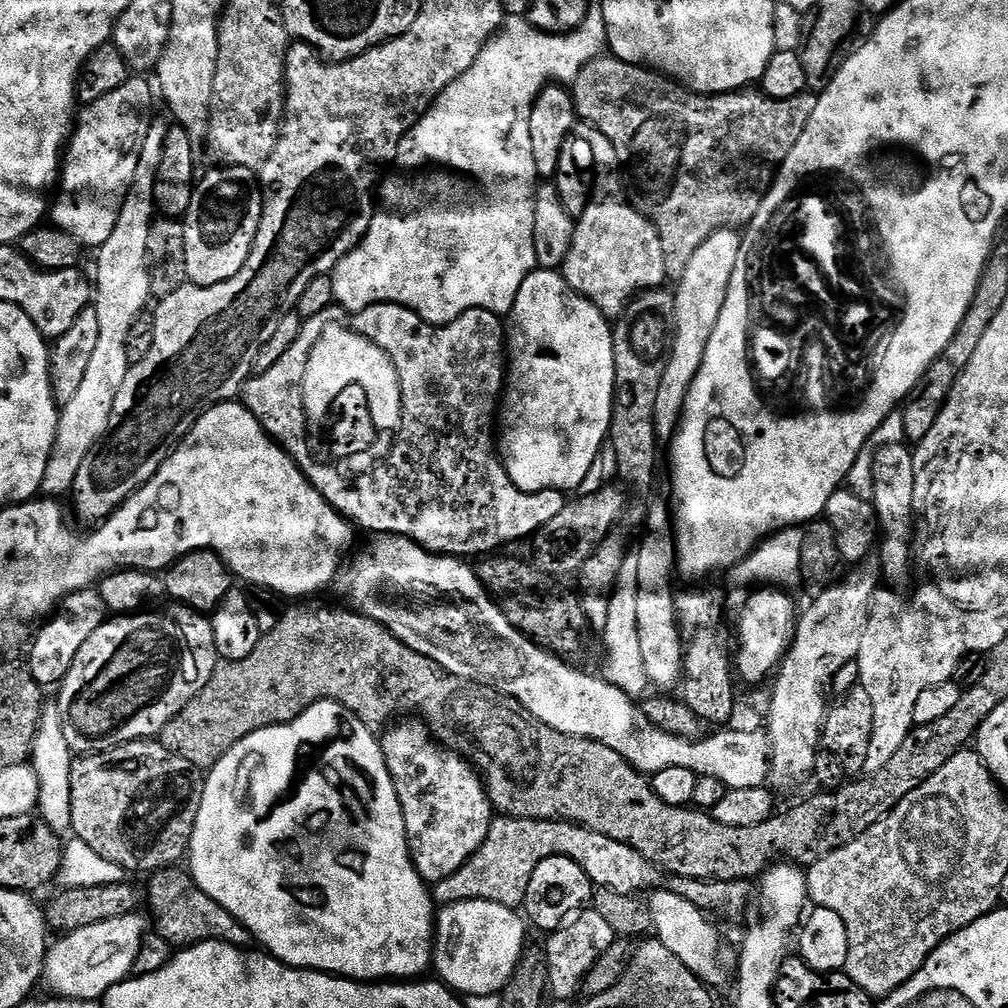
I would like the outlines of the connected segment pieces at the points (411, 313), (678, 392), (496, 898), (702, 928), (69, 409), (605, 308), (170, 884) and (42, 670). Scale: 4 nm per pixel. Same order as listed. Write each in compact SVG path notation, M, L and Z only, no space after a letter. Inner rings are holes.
M371 304L361 312L353 312L350 316L350 328L357 334L376 343L382 351L385 351L394 364L398 374L398 383L401 387L401 410L404 412L404 436L400 436L400 444L396 448L396 456L392 456L392 464L388 468L380 468L372 480L356 484L352 492L341 488L338 494L330 494L329 504L351 522L357 529L365 528L371 534L387 534L390 536L405 536L407 540L413 540L421 548L428 549L441 556L455 556L457 558L469 558L468 556L483 557L485 554L495 553L503 544L512 544L515 540L524 540L535 537L537 530L546 526L550 518L557 517L566 503L565 493L559 492L557 488L542 490L541 492L523 492L510 482L510 478L504 469L504 461L500 458L498 451L498 436L494 429L498 424L498 409L502 404L502 393L506 387L506 324L495 312L487 312L481 308L470 310L462 314L454 322L441 324L439 326L426 322L414 310L403 308L400 304Z
M723 228L710 234L710 238L706 238L706 242L702 242L702 246L698 246L698 250L694 250L694 258L690 258L690 262L686 262L686 270L678 278L677 284L680 285L674 288L676 298L674 335L670 340L670 351L666 357L664 373L662 374L662 386L658 386L658 398L654 402L656 435L661 441L671 441L672 437L675 436L676 428L680 424L680 415L684 413L686 394L690 390L698 370L704 365L706 342L710 342L710 334L714 334L714 326L718 326L718 314L722 314L722 306L730 295L728 287L732 281L732 276L742 264L740 235L739 231L730 228Z
M500 816L493 819L482 846L478 846L475 854L457 872L438 881L430 895L440 906L485 900L519 909L526 898L526 886L530 886L534 870L538 870L538 862L546 862L546 858L551 856L565 856L578 862L596 888L609 888L618 894L635 896L661 887L660 869L628 844L606 838L589 828L581 828L579 824L567 824L564 820L515 820L512 816Z
M656 890L647 897L646 903L652 915L652 927L655 939L674 950L678 958L699 980L709 986L720 984L724 980L724 964L720 961L720 932L711 924L709 917L694 902L686 902L678 894L667 890Z
M156 118L149 123L146 142L142 142L142 154L138 158L138 170L134 170L134 182L130 186L127 198L124 199L124 205L118 214L118 222L114 222L114 234L110 234L110 238L106 238L106 242L98 249L100 257L96 260L96 276L94 275L94 307L98 310L98 323L102 331L98 333L98 346L90 358L90 366L85 376L82 377L82 386L78 389L78 394L74 394L74 398L70 398L70 402L60 408L54 450L50 462L46 462L46 472L40 487L40 492L48 498L64 498L71 493L74 478L78 478L78 470L82 467L82 462L86 462L86 454L90 454L90 450L94 450L94 446L104 439L106 430L110 426L110 410L114 410L114 398L118 394L118 386L122 386L130 367L126 358L126 338L130 338L130 326L134 326L134 322L138 322L138 318L145 315L147 308L144 307L152 296L146 238L150 235L150 226L157 211L155 180L162 165L163 144L170 129L169 121L165 120Z
M586 123L579 125L578 134L586 138L590 150L594 152L597 178L592 200L576 220L576 232L572 236L570 254L566 254L562 275L579 296L598 306L603 316L619 318L640 293L659 289L663 285L660 283L666 280L668 271L662 242L656 227L624 193L625 181L618 171L620 159L610 138L606 138L606 134L599 132L593 124Z
M183 867L162 868L159 872L151 873L149 880L152 881L146 885L146 904L152 907L154 932L166 942L173 946L191 946L204 940L221 940L242 949L247 949L253 943L246 926L242 926L242 922L238 922L230 910L214 902L210 894L200 889Z
M91 587L67 596L54 615L43 621L44 629L33 642L32 649L28 652L28 660L26 659L30 674L39 682L41 688L51 689L51 684L52 687L59 685L60 681L66 678L74 658L78 658L78 650L82 650L82 646L102 627L105 619L106 609L100 593L95 587Z

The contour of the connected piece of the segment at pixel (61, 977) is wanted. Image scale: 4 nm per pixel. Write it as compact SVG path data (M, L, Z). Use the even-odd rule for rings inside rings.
M134 911L118 918L106 918L106 922L94 922L94 926L82 926L82 930L61 935L61 940L57 944L55 941L44 957L43 987L48 987L56 998L99 1001L115 984L129 979L143 940L150 932L149 921L140 915Z

